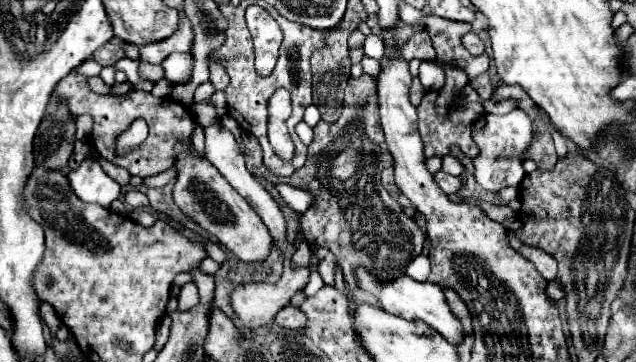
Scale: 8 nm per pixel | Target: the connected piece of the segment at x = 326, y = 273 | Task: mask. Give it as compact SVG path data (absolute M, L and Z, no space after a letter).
M332 253L318 263L318 273L326 285L334 285L334 257L332 257Z

